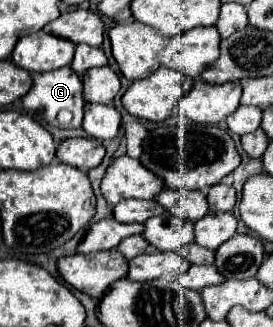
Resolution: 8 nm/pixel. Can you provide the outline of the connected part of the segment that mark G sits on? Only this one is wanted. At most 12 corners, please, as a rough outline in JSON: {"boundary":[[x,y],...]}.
{"boundary":[[72,67],[34,73],[24,109],[60,129],[82,127]]}

